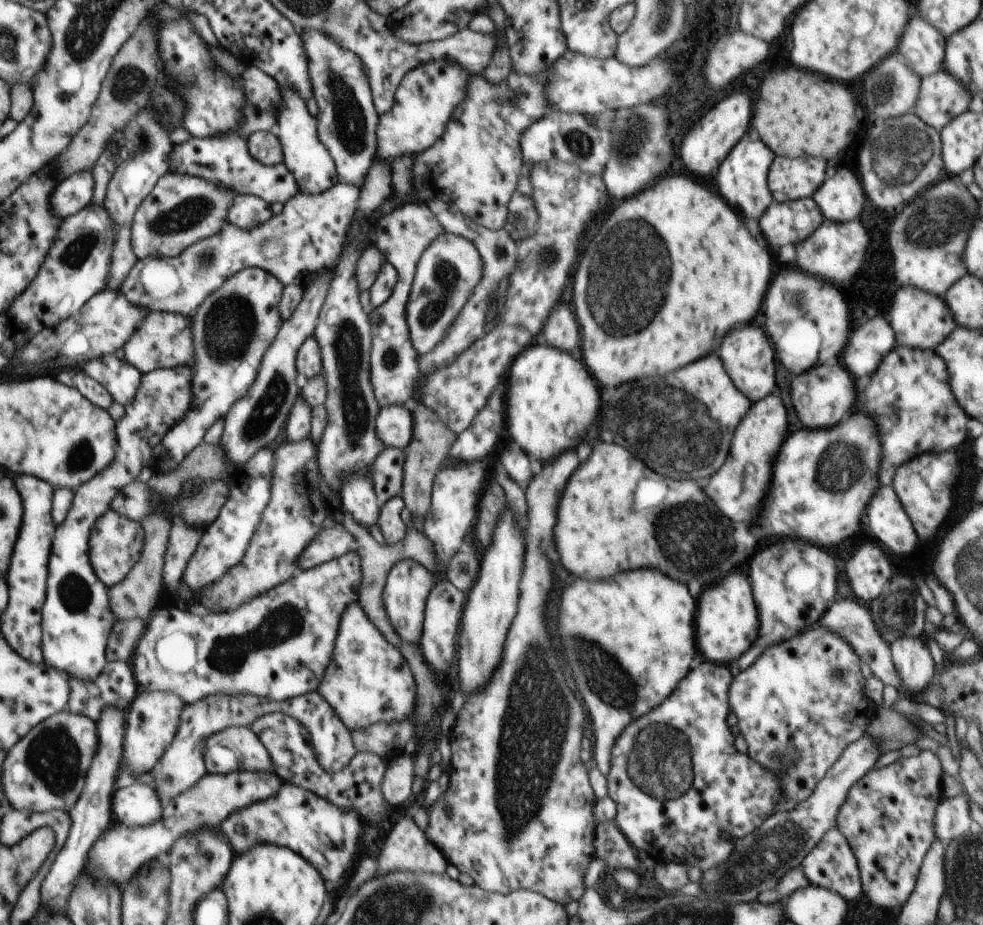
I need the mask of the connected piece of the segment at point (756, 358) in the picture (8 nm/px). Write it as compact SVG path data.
M746 326L746 328L740 328L740 330L734 330L732 334L724 336L722 342L720 342L720 348L718 348L718 356L722 364L728 372L734 386L748 397L748 400L752 402L760 402L764 400L766 396L772 394L774 386L776 386L776 356L775 349L766 334L766 330L760 330L760 328L752 328L752 326Z

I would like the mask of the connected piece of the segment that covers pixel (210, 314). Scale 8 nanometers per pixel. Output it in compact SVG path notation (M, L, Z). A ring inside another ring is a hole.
M246 267L228 278L227 282L218 291L212 292L191 318L192 340L195 341L190 380L192 404L182 420L176 422L174 428L168 430L168 436L160 442L168 460L172 460L172 463L158 466L164 472L176 468L180 460L204 440L206 430L219 418L224 418L234 404L246 396L258 374L260 360L266 357L268 348L282 328L278 302L284 286L278 278L262 268Z

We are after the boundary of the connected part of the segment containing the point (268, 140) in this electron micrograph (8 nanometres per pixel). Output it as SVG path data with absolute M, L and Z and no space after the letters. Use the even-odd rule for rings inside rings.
M274 130L255 132L247 141L247 148L259 166L281 166L284 162L282 144Z

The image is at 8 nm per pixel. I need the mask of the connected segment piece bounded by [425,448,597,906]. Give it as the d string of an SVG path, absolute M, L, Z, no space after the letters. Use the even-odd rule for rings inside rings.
M570 448L558 458L544 462L542 470L530 480L526 490L528 546L520 580L518 614L506 636L502 660L490 682L484 686L484 692L478 690L468 696L464 708L458 712L458 720L453 726L454 736L450 736L450 784L448 790L427 808L428 828L425 831L426 838L446 856L448 864L456 866L460 873L468 874L474 885L503 895L530 889L564 906L578 902L586 892L584 872L595 852L592 840L596 823L592 814L597 798L588 780L589 772L580 759L582 724L586 720L584 706L562 674L556 650L546 634L544 604L552 588L552 566L546 560L544 550L546 546L552 546L556 504L578 462L576 450ZM444 806L452 810L452 816L446 816Z

